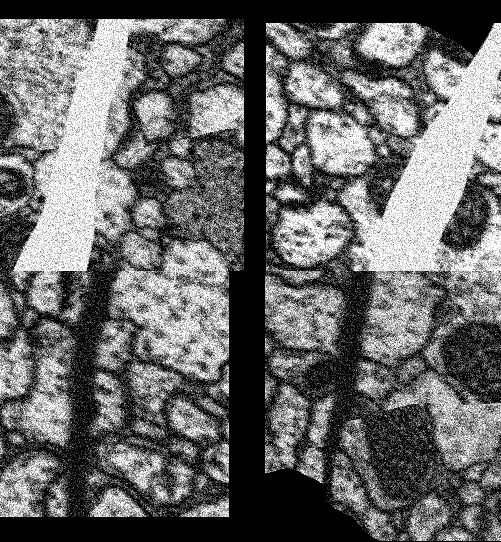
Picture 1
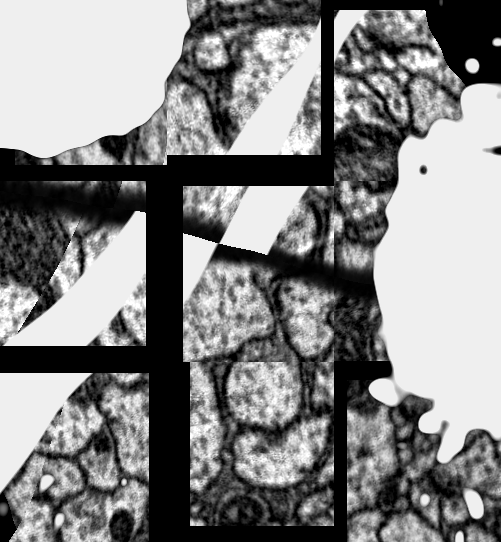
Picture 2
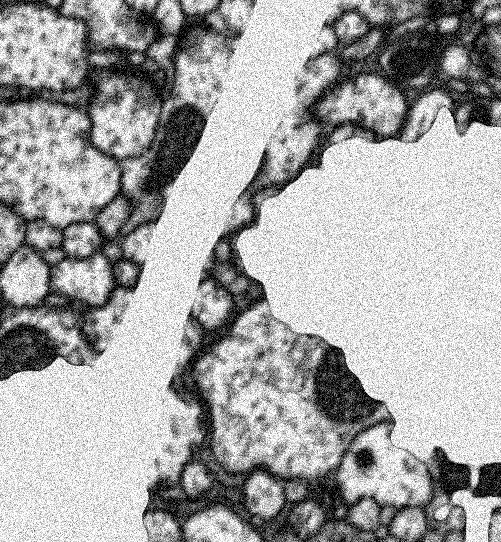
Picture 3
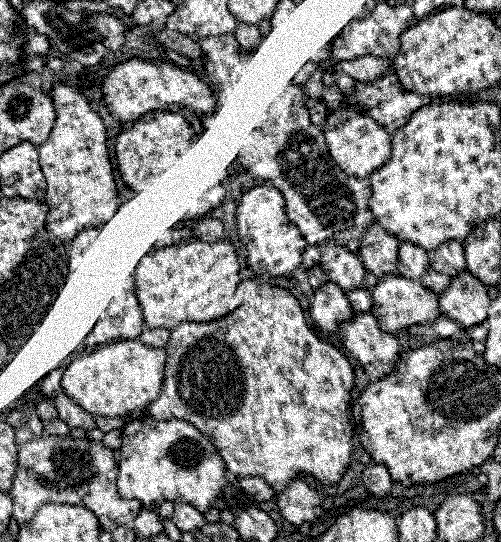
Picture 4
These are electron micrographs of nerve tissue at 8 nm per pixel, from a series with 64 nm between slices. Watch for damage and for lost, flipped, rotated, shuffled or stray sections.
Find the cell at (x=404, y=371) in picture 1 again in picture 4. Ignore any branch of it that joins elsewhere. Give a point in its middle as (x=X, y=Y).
(x=155, y=337)

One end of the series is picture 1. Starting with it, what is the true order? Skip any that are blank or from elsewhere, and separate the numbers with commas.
1, 3, 2, 4

